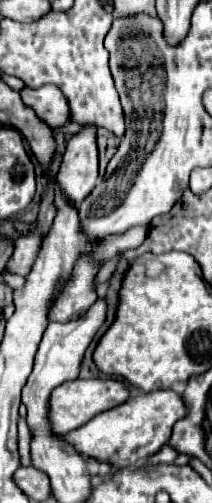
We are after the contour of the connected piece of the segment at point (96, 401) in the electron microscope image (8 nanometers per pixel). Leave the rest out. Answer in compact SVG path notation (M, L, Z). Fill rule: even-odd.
M78 378L72 382L64 382L52 390L50 400L48 400L50 426L56 434L68 434L68 432L80 428L82 424L86 424L88 420L92 420L96 414L122 404L124 400L128 400L128 396L130 396L130 392L118 380L94 380L94 378L80 380Z

